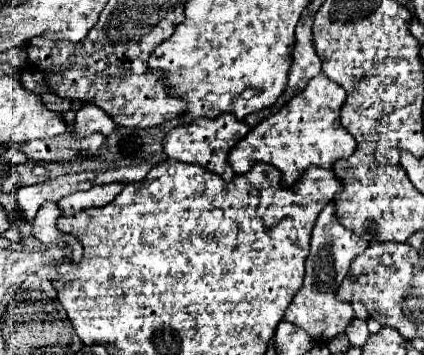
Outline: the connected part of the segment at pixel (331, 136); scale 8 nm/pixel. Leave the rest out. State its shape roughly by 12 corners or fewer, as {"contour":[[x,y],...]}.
{"contour":[[323,73],[229,153],[293,185],[355,153],[339,121],[347,99]]}

